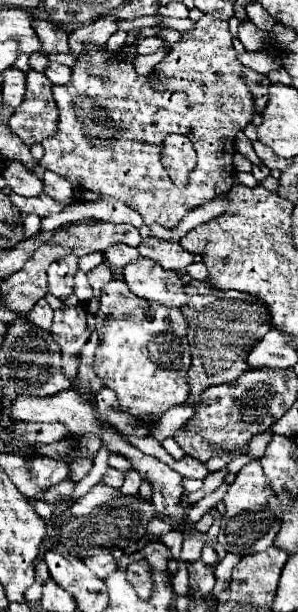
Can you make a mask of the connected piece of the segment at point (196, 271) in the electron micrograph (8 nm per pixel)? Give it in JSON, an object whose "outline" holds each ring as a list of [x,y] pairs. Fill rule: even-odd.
{"outline":[[[192,262],[192,264],[186,268],[186,272],[188,272],[194,280],[206,280],[206,278],[208,278],[208,270],[206,270],[206,266],[204,266],[202,262]]]}

